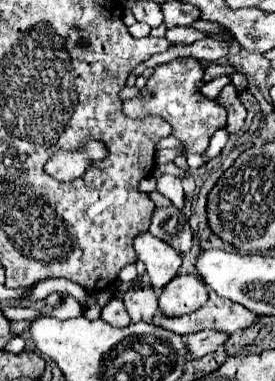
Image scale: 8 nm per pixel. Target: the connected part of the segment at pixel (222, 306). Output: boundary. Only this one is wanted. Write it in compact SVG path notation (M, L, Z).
M210 291L208 303L202 305L196 313L184 315L184 317L160 315L160 321L156 321L156 325L172 333L178 333L178 335L190 335L190 333L198 333L204 329L234 333L236 329L250 327L254 321L256 321L256 315L252 311Z

